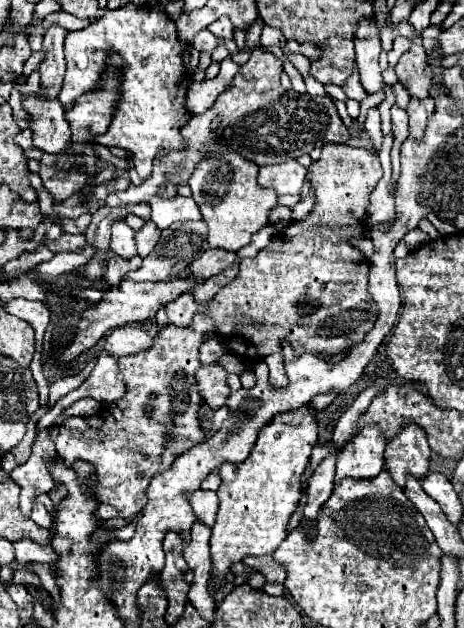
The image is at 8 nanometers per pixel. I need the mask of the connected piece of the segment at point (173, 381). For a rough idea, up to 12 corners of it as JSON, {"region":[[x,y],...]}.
{"region":[[203,310],[119,358],[101,428],[49,428],[97,502],[131,520],[155,474],[205,440],[195,380]]}

